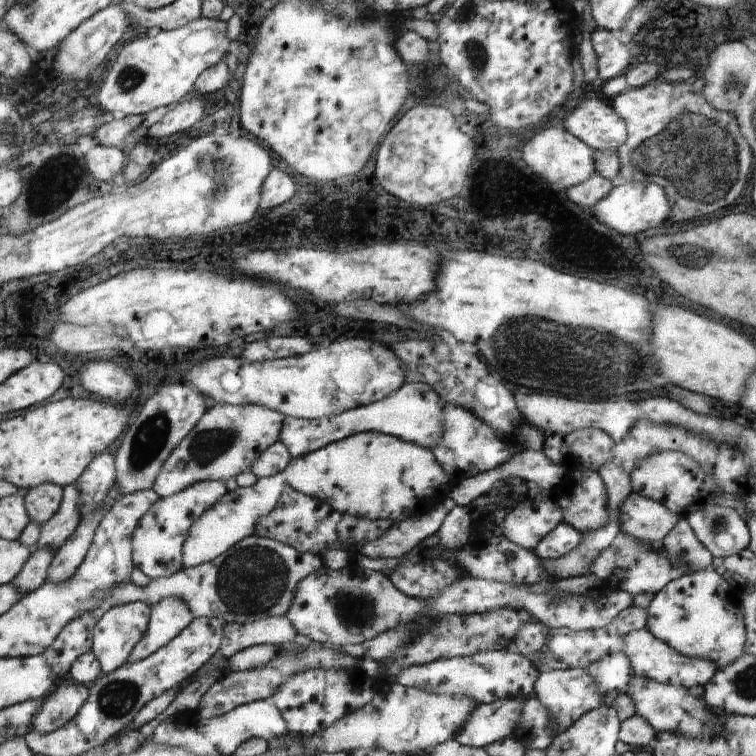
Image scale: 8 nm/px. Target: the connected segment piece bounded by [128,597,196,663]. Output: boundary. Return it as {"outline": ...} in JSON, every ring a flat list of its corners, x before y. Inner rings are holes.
{"outline":[[172,597,153,606,146,638,142,639,128,662,140,662,169,645,194,622,195,614,184,599]]}

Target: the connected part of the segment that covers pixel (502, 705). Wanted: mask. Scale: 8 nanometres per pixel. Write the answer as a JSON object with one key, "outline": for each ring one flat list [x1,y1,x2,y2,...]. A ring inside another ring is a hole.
{"outline":[[502,699,477,704,474,714,466,720,455,739,464,746,485,747,497,740,512,736,520,718,522,703,516,699]]}

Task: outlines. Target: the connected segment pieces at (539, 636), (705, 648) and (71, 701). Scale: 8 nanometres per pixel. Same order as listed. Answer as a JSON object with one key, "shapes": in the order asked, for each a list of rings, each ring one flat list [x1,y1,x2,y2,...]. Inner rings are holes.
{"shapes":[[[532,620,521,626,520,632,506,648,537,662,541,654,548,650,548,640,549,630,544,630,540,621]],[[711,566,706,570,694,571,690,574,684,574,681,577,675,576,673,580,669,582,660,592,656,593,653,596,652,604,648,605,647,614,649,615,649,622,645,626,657,639,660,639,662,642,668,643,670,647,673,647,674,650,680,652,680,654,686,657,698,657,703,659,712,659,716,664,718,669,726,668,728,665,732,665,734,661,737,661,738,658,744,653,744,642,746,642,746,629,744,626,744,617,742,607,740,606,738,597,736,596,736,587,725,581,721,575,717,573]],[[85,684,61,686,48,697,37,714,32,731,53,733,72,722,89,701,91,689]]]}

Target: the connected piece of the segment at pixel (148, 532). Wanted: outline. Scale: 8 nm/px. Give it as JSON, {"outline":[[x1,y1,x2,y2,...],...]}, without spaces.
{"outline":[[206,481,189,489,164,498,153,506,144,518,134,537,134,556,137,568,142,569,151,579,171,577,184,568,185,544,193,526,214,508,228,491,225,482]]}

